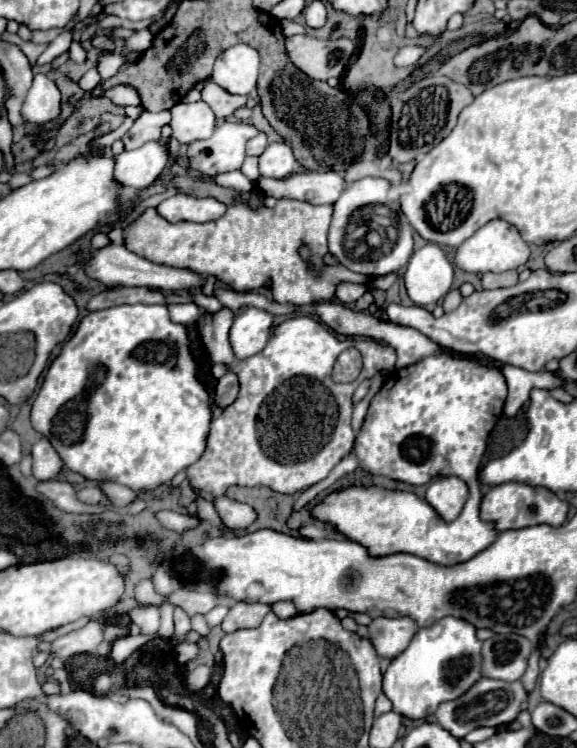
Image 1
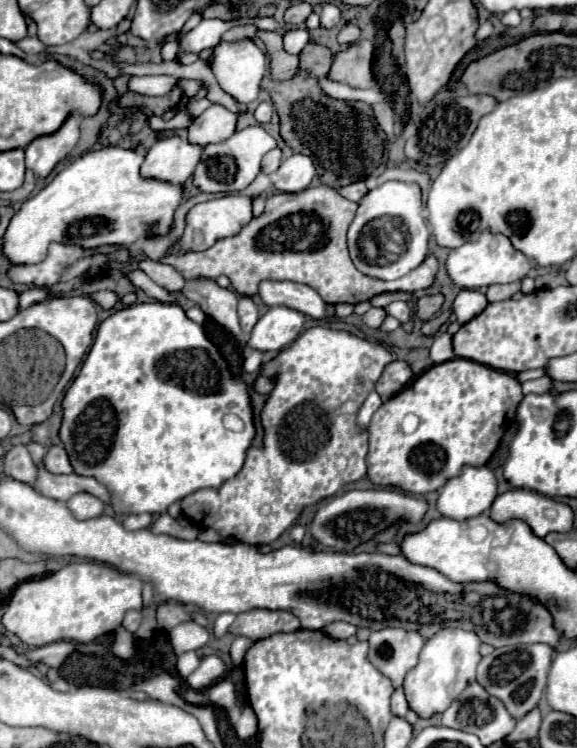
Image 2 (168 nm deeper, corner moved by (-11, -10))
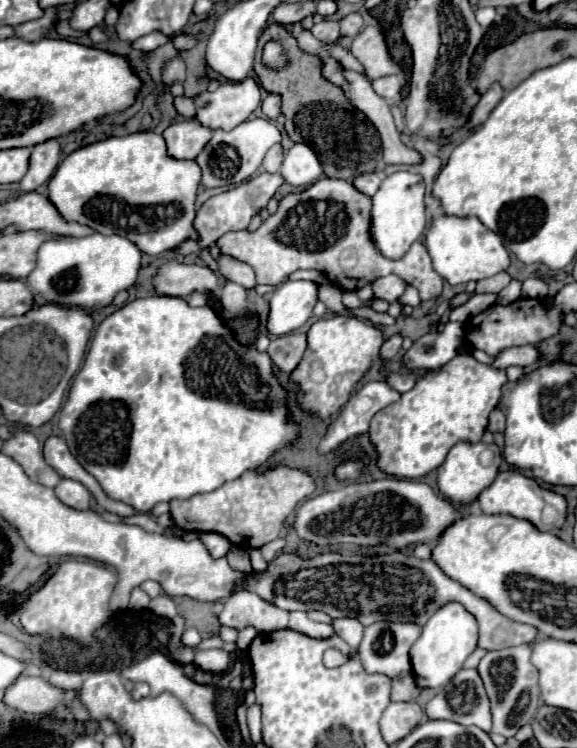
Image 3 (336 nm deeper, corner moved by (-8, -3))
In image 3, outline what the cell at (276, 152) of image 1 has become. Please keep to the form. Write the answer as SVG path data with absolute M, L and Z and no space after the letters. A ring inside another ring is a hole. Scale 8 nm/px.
M294 144L282 162L280 174L288 184L310 186L322 176L322 166L318 166L318 158L310 146Z

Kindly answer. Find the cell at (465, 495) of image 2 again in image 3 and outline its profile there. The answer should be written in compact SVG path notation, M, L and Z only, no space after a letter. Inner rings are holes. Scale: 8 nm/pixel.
M458 442L450 448L446 460L438 466L436 474L438 474L438 488L440 492L456 502L456 504L472 504L478 494L488 488L488 484L492 484L492 480L496 478L498 474L498 468L502 464L502 450L492 442L492 444L486 444L486 442Z

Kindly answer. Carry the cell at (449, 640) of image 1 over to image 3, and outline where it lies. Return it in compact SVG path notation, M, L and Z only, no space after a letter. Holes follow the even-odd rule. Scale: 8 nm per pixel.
M444 604L438 608L430 620L424 624L422 634L418 636L416 644L410 650L412 668L418 678L420 688L442 688L448 684L456 672L462 668L464 660L474 652L478 640L478 624L476 618L462 606L462 604Z

